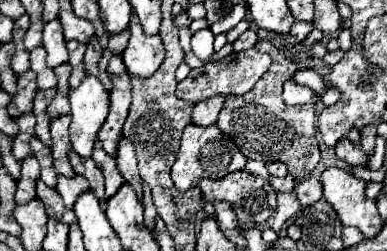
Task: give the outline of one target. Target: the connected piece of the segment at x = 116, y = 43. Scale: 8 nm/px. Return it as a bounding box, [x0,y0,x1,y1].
[99,31,127,71]

